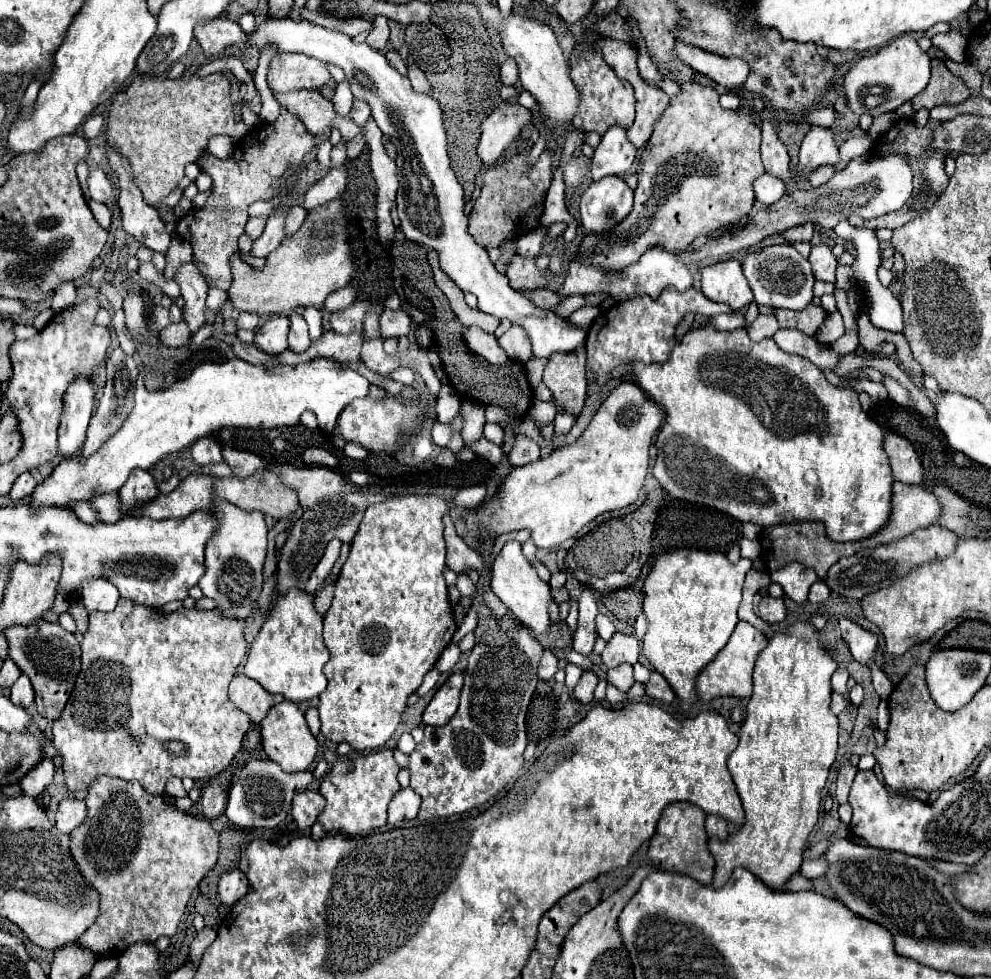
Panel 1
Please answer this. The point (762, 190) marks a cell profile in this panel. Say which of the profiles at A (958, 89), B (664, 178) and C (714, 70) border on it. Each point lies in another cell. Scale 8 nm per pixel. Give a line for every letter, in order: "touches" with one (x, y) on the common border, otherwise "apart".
A: apart
B: touches (752, 185)
C: apart

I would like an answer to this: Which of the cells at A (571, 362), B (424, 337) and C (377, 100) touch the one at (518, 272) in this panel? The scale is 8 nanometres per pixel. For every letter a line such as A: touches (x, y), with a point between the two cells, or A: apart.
A: apart
B: apart
C: touches (509, 283)

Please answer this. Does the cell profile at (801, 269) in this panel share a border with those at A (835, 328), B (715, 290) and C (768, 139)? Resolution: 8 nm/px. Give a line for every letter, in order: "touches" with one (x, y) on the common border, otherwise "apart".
A: apart
B: touches (747, 281)
C: apart

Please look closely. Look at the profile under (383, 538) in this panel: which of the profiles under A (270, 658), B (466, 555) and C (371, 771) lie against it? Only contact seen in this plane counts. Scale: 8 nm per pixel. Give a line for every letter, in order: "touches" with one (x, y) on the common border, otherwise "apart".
A: touches (328, 659)
B: touches (444, 539)
C: touches (369, 750)

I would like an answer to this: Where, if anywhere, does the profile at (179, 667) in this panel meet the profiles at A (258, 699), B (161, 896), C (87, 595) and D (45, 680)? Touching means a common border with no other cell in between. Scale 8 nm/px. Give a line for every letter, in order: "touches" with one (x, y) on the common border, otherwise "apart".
A: touches (235, 704)
B: touches (126, 780)
C: touches (104, 611)
D: touches (74, 682)

